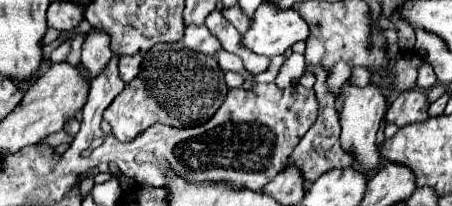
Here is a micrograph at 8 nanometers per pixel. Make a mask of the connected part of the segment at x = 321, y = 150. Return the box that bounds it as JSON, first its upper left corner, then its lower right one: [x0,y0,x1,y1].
[287,66,353,182]

